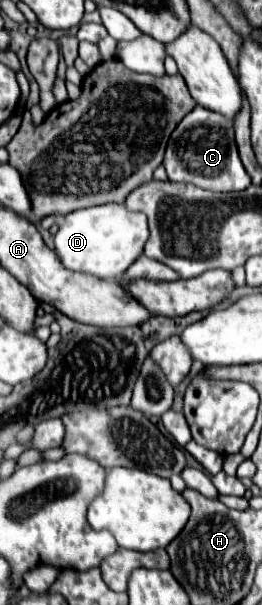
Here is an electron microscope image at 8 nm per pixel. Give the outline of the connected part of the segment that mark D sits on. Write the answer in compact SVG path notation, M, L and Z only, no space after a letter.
M99 205L67 213L59 221L59 231L53 239L55 253L63 267L81 271L99 279L119 279L129 265L143 253L149 237L147 217L143 213L127 211L125 205Z

